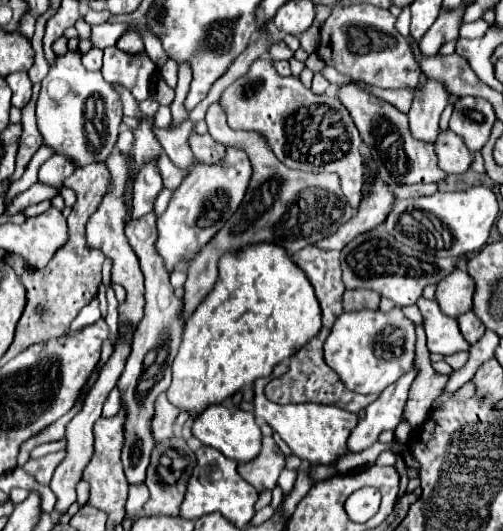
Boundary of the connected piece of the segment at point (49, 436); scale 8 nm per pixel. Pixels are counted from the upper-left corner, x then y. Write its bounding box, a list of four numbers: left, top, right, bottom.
[17,404,81,466]

